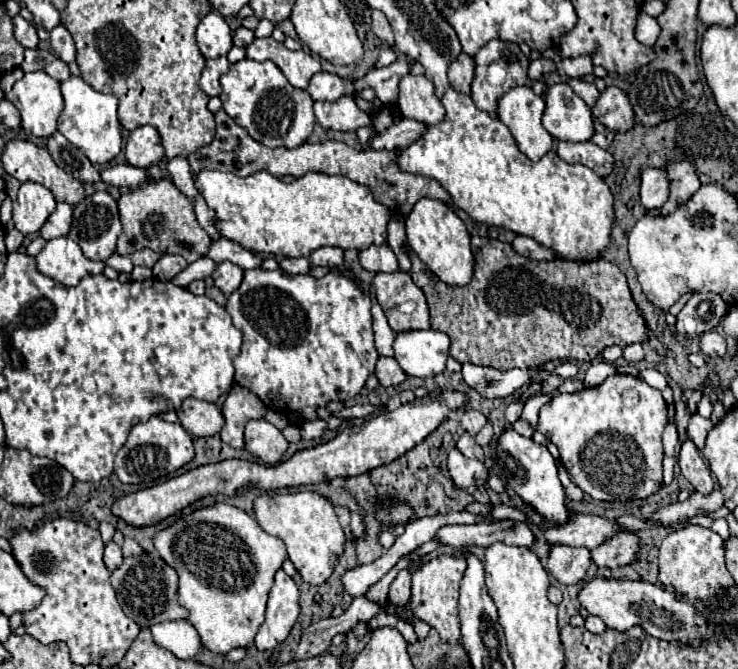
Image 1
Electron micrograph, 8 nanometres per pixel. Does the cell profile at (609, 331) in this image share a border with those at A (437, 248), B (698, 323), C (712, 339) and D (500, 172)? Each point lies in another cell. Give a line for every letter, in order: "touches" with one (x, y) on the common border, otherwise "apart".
A: touches (434, 273)
B: apart
C: apart
D: touches (579, 260)

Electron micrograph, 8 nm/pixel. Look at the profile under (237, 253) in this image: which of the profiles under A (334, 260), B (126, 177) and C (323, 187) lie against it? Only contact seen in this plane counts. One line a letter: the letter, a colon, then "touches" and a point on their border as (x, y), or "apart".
A: apart
B: apart
C: touches (241, 245)

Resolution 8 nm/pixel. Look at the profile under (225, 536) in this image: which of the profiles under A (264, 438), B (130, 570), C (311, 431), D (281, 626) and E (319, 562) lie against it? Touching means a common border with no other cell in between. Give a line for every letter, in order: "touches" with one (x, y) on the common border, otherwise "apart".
A: apart
B: touches (177, 584)
C: apart
D: touches (265, 606)
E: touches (271, 534)

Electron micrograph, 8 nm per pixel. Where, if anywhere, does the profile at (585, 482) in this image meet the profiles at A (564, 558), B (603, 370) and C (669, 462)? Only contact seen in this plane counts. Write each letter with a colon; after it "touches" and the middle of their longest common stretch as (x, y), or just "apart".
A: apart
B: touches (601, 382)
C: touches (662, 471)

